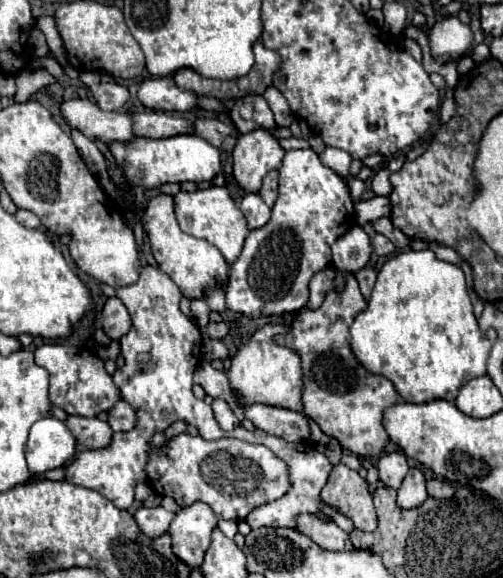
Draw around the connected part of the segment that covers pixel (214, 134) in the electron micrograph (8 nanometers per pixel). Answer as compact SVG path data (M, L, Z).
M197 119L197 121L193 121L193 129L195 129L195 135L207 139L215 147L221 147L221 143L227 135L231 135L231 133L235 137L239 135L239 131L235 127L229 127L229 125L221 123L219 119Z

